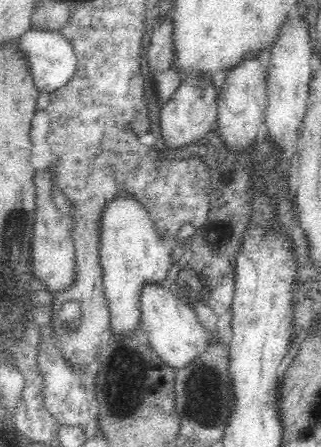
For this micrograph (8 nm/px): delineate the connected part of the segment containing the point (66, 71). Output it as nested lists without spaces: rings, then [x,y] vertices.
[[[32,28],[27,30],[18,41],[19,46],[29,56],[30,71],[33,74],[33,81],[37,90],[52,94],[56,89],[71,81],[71,77],[77,71],[77,54],[75,54],[73,44],[65,39],[61,32]]]

